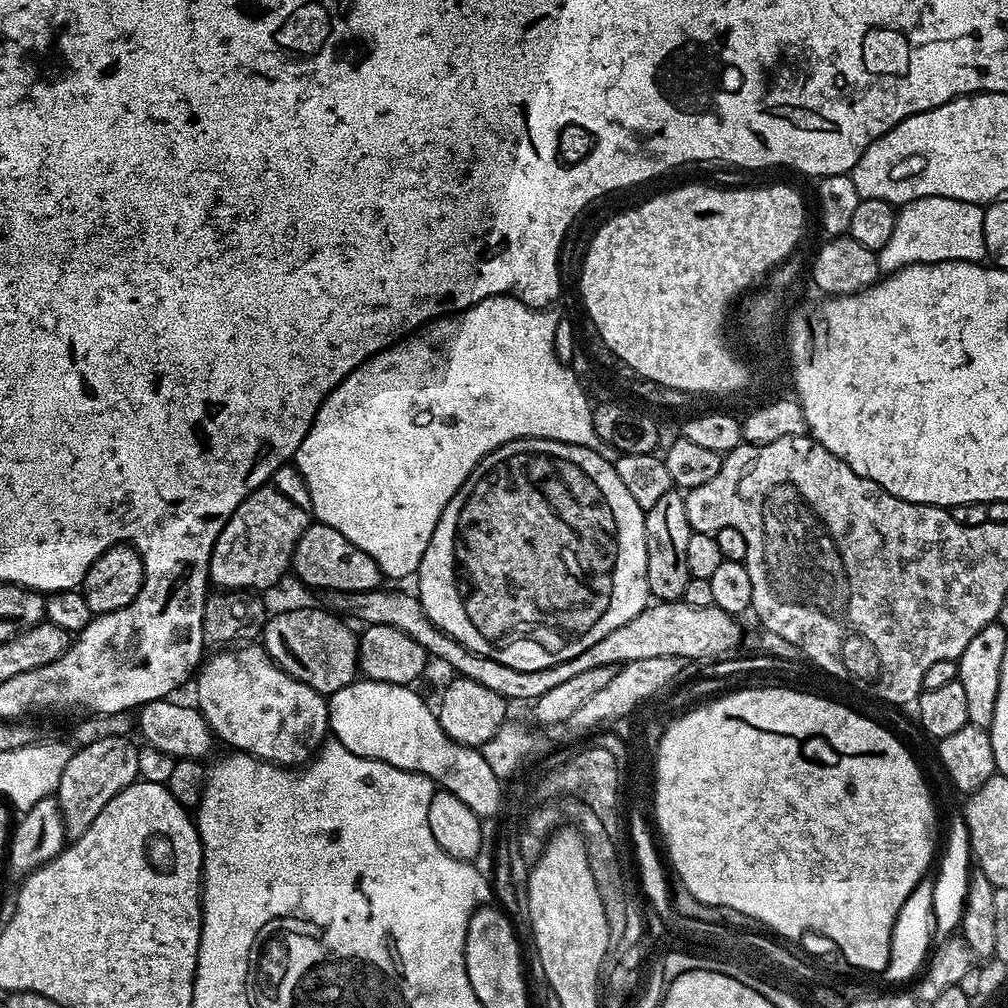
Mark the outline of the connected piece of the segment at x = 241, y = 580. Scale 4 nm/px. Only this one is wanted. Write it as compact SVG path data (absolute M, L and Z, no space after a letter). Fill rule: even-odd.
M295 466L274 470L274 474L270 474L270 478L262 482L262 486L258 486L258 490L254 490L241 502L238 510L234 510L234 514L226 522L222 534L218 534L214 542L214 550L210 554L209 581L217 589L229 592L247 592L274 587L284 575L289 575L296 543L313 520L310 494L306 482L300 476L300 471Z

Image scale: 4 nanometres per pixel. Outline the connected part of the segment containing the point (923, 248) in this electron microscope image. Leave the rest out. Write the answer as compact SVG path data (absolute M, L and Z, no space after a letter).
M918 198L897 211L890 242L878 253L880 271L891 274L911 264L937 264L951 260L985 259L984 208L958 198Z

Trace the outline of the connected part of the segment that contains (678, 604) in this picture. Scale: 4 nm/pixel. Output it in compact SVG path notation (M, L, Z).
M381 586L365 592L337 592L331 597L333 604L331 604L331 607L337 613L347 614L353 621L361 620L361 625L381 624L382 626L394 626L394 630L402 630L404 634L410 634L410 638L414 638L416 642L428 651L428 655L433 661L441 660L442 663L449 664L456 671L453 673L457 677L465 676L474 682L479 682L482 686L489 687L490 690L494 690L496 694L504 697L509 702L515 702L515 700L534 702L538 698L542 698L542 694L546 694L546 690L554 690L554 686L559 686L561 682L567 682L569 678L574 678L587 670L597 669L598 666L612 664L623 666L634 661L658 657L674 657L684 662L687 662L687 660L706 660L720 655L720 657L723 657L726 654L724 652L732 649L740 640L740 628L737 624L739 621L716 605L694 607L686 605L683 600L659 601L648 605L647 608L644 608L643 611L632 618L630 622L626 622L625 626L612 630L601 641L590 646L589 650L584 650L582 654L578 654L566 662L558 662L554 666L546 666L542 670L514 670L510 666L502 666L502 662L494 662L494 658L486 658L482 654L462 646L462 642L450 638L450 634L446 634L441 628L434 626L434 622L430 622L430 618L426 614L426 610L422 610L422 602L419 595L412 593L411 596L408 592L395 592L394 589L388 587L392 586Z

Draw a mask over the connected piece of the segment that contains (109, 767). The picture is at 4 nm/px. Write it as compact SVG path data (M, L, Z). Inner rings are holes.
M129 737L100 739L73 751L70 762L66 762L66 770L62 770L62 782L55 790L55 797L60 801L60 813L64 819L64 834L69 841L76 840L86 830L90 830L90 822L102 814L106 802L114 798L126 786L135 784L139 772L139 754L141 749L131 744Z

